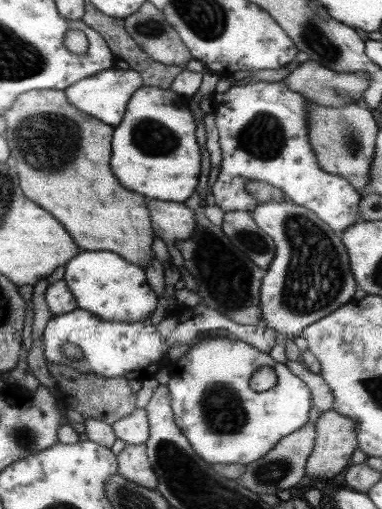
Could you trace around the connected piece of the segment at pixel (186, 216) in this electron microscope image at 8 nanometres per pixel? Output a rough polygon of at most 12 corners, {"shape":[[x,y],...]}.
{"shape":[[149,200],[154,237],[171,263],[183,266],[175,242],[195,229],[195,213],[183,203]]}

